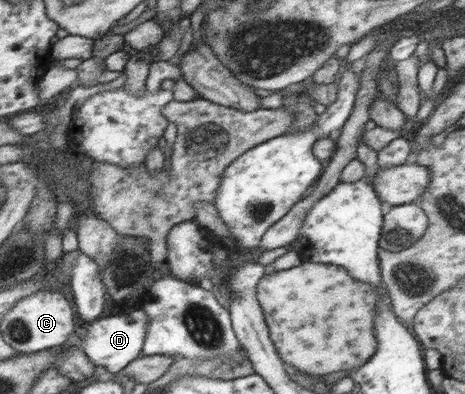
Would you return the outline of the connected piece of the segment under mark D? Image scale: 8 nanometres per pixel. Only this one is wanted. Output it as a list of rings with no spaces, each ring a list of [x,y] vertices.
[[[134,309],[125,315],[111,315],[98,319],[88,326],[88,331],[79,343],[82,350],[97,364],[104,373],[114,374],[131,360],[141,356],[143,340],[147,329],[147,318],[142,309]]]

